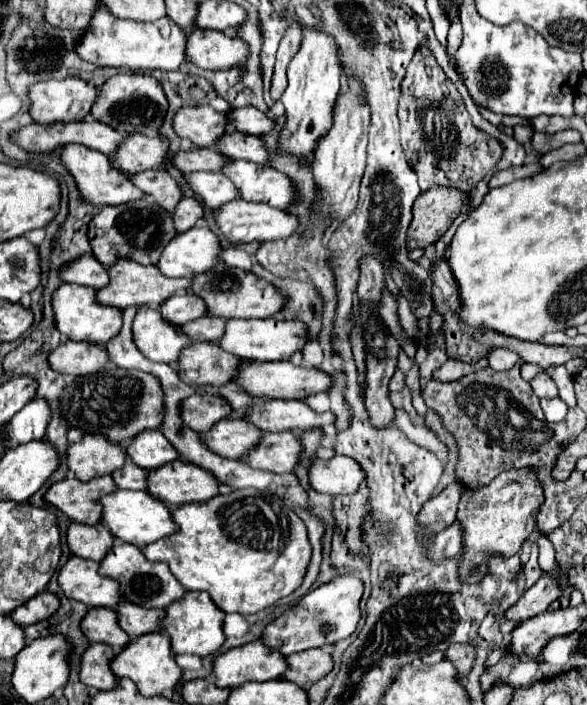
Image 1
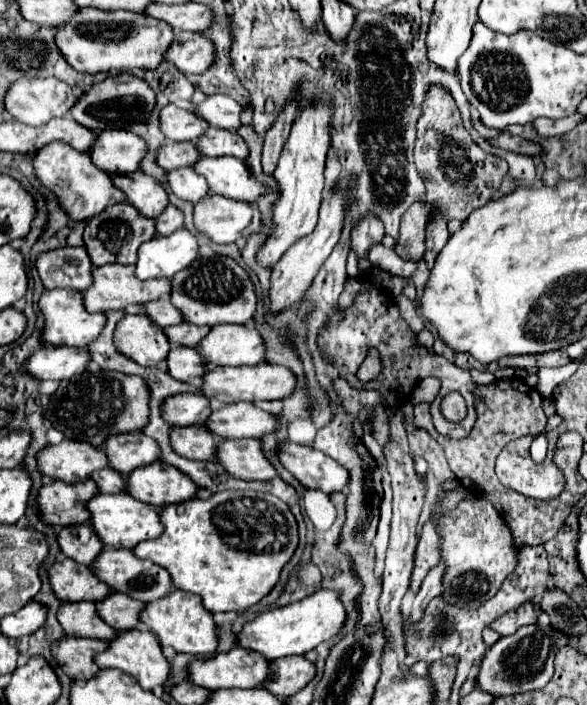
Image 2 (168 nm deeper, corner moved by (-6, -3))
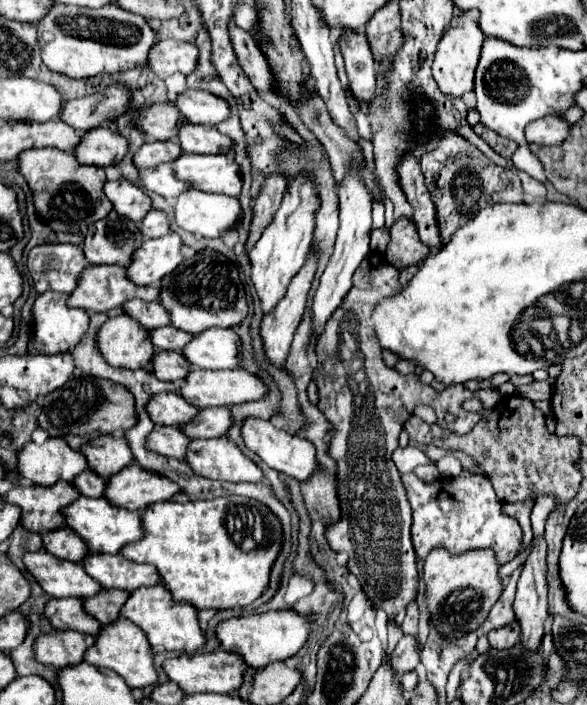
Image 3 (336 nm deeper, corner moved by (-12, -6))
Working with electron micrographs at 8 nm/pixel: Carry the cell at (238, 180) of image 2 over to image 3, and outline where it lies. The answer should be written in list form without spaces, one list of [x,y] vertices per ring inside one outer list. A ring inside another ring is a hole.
[[[182,154],[172,162],[178,180],[204,192],[238,196],[242,182],[232,154]]]

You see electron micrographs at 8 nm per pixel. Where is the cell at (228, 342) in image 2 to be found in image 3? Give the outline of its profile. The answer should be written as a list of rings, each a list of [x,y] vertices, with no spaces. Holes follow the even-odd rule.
[[[208,328],[188,342],[182,350],[184,358],[196,368],[228,370],[240,364],[240,338],[232,328]]]

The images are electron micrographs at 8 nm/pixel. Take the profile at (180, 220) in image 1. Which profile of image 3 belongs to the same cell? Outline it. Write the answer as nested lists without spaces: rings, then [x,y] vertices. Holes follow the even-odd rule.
[[[150,210],[148,216],[144,216],[144,220],[140,222],[140,232],[146,238],[160,238],[160,236],[168,234],[170,228],[168,228],[166,214],[160,210]]]

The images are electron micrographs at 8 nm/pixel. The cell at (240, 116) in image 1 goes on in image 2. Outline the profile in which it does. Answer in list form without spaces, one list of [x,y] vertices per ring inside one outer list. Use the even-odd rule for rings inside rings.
[[[212,95],[212,97],[208,97],[206,103],[196,107],[196,113],[202,119],[206,119],[212,127],[236,131],[242,125],[240,123],[242,107],[228,95]]]

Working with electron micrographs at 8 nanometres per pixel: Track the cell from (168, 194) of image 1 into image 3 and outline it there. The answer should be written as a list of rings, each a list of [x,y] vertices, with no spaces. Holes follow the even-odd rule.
[[[124,178],[106,182],[104,194],[112,202],[114,210],[120,212],[120,216],[130,218],[132,222],[140,222],[148,214],[148,210],[152,210],[152,202],[146,196],[146,192]]]

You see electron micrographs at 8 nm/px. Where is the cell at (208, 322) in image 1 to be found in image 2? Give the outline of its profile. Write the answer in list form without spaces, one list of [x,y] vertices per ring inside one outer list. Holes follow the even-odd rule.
[[[180,323],[180,325],[166,327],[164,333],[166,333],[166,337],[170,337],[170,341],[172,341],[174,345],[196,347],[198,341],[202,341],[202,337],[206,337],[206,333],[210,333],[210,327],[200,327],[200,325]]]

